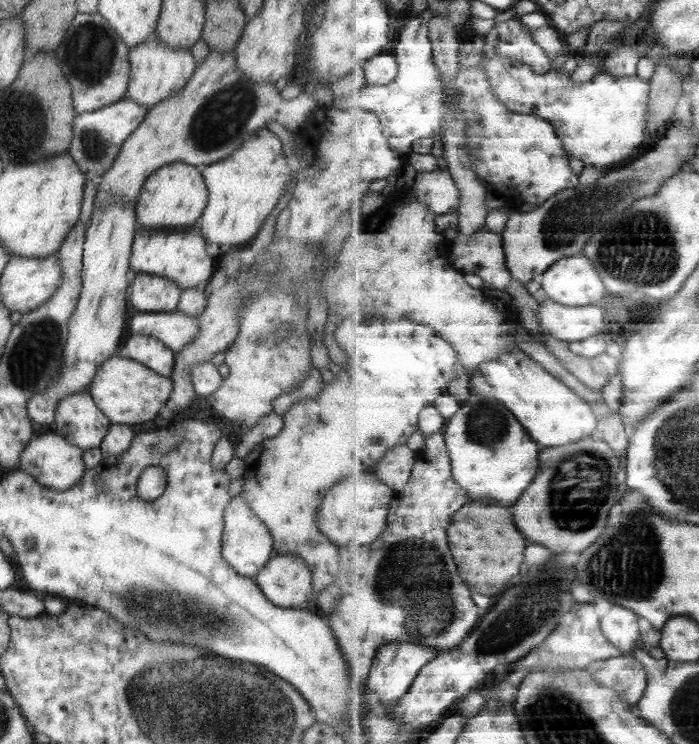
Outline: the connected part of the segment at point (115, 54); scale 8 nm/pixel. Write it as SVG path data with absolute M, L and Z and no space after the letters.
M99 13L76 15L54 53L70 84L77 113L98 110L126 96L131 74L130 49Z

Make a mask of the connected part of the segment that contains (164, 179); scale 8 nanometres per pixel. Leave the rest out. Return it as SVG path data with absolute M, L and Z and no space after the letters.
M171 162L153 172L144 183L135 204L138 228L178 229L197 226L208 202L208 187L206 186L202 168L185 162Z

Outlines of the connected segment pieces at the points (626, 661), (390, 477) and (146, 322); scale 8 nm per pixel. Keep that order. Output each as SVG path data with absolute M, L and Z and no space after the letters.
M628 654L607 660L607 665L595 673L596 680L618 690L624 702L633 709L643 700L649 687L649 672L640 659Z
M398 446L389 451L387 456L378 464L376 474L382 482L393 490L400 492L411 482L413 470L419 460L419 452L414 452L410 446Z
M180 309L170 312L140 312L128 323L131 334L157 338L175 353L196 340L200 332L199 318L188 316Z

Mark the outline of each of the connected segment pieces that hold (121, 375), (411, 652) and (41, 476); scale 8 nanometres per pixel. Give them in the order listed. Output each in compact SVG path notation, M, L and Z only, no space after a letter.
M124 354L122 356L114 355L102 363L88 391L111 424L130 426L158 418L158 412L164 403L168 402L172 388L174 384L171 378L154 374L154 371L147 366Z
M396 642L383 646L379 656L376 657L375 665L367 682L368 689L382 698L384 703L394 707L407 696L408 691L415 684L415 680L423 672L423 668L439 654L439 650L425 646L423 643Z
M58 434L39 435L24 448L19 469L31 474L43 486L48 486L52 490L68 490L68 488L72 488L72 486L80 482L87 471L87 467L83 462L83 453L82 449L69 444Z

